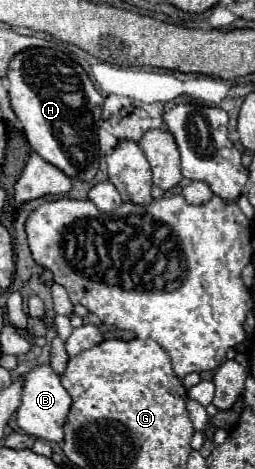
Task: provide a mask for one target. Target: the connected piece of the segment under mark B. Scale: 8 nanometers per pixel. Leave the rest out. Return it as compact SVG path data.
M49 364L37 366L23 380L23 398L21 398L21 406L17 408L17 426L29 436L35 436L39 440L61 442L63 422L65 416L69 414L69 406L71 406L71 396L61 386L59 376L53 372L53 368Z

